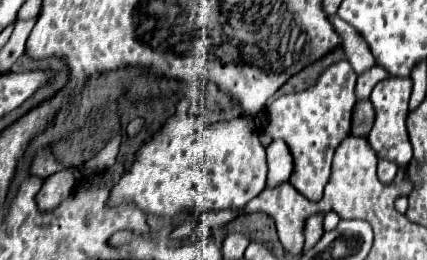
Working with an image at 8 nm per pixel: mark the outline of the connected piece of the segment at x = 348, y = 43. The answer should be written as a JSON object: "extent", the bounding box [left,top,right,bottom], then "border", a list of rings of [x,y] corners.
{"extent":[329,16,375,74],"border":[[[331,16],[329,20],[331,20],[331,24],[335,26],[335,30],[343,38],[343,50],[345,50],[347,60],[353,66],[353,70],[357,74],[363,74],[365,70],[369,70],[371,66],[375,66],[375,58],[373,58],[367,42],[361,38],[361,34],[351,24],[347,24],[345,20],[341,20],[339,16]]]}

